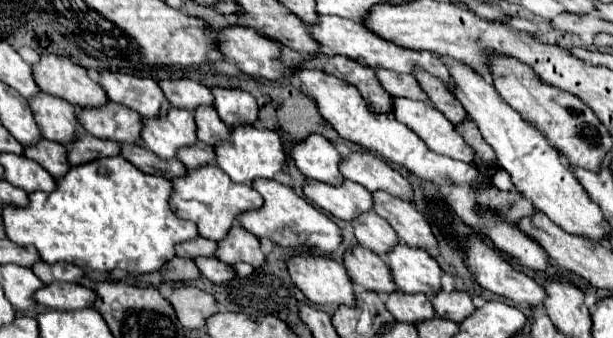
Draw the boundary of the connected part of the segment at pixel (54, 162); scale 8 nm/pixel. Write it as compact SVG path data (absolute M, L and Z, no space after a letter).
M39 139L39 143L25 147L23 155L27 159L37 161L45 171L51 173L51 177L59 179L69 171L69 161L67 161L67 149L61 143Z

